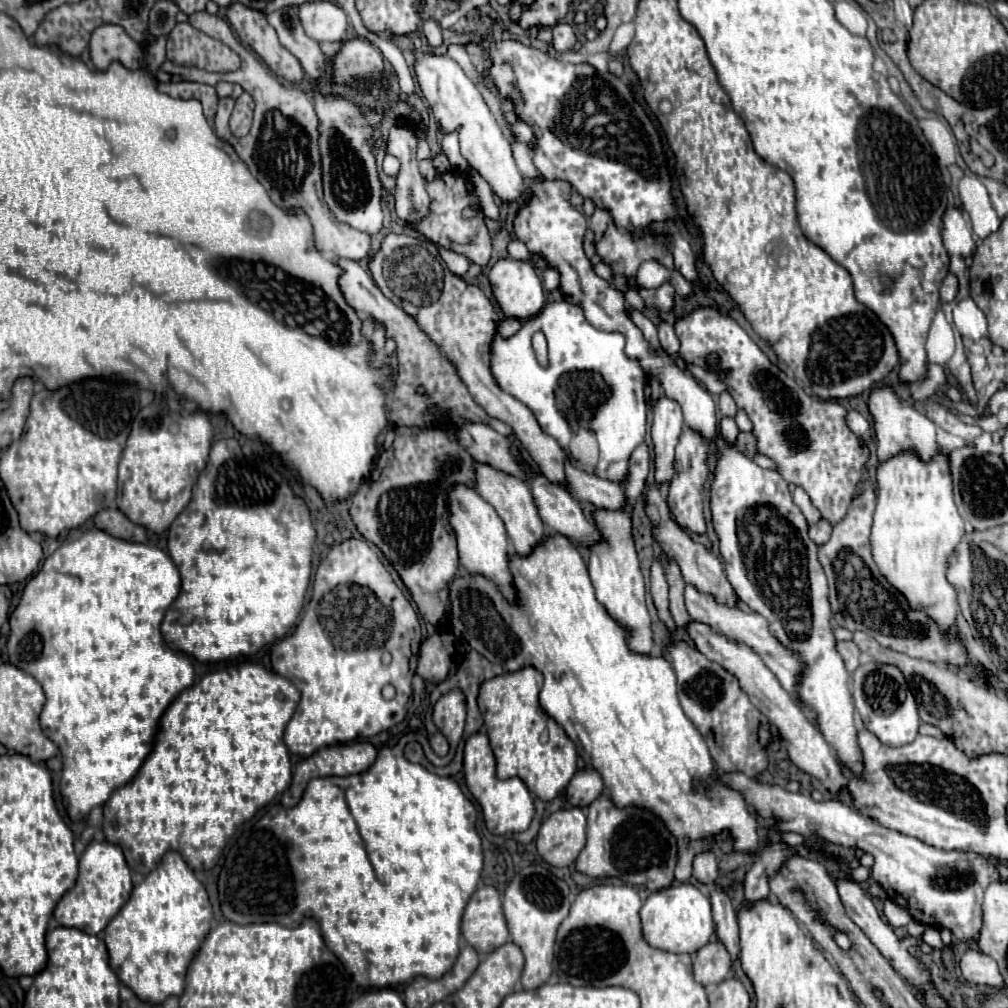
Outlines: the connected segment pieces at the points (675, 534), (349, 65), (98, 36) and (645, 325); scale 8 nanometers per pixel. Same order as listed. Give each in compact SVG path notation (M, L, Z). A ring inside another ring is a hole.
M646 487L646 497L648 497L648 505L646 505L646 513L652 519L654 525L654 535L656 541L662 545L662 549L668 553L668 557L672 557L680 569L682 575L686 579L688 585L692 585L696 591L704 593L704 595L712 595L718 603L728 605L728 607L736 607L738 605L738 595L734 591L734 587L730 585L728 577L726 577L726 563L720 555L714 555L708 547L704 547L702 543L694 541L690 537L690 533L684 533L676 521L672 521L670 513L668 513L668 505L666 505L666 495L664 491L660 491L658 487Z
M350 39L336 53L336 81L346 83L352 77L382 77L382 53L366 39Z
M104 23L94 29L90 39L90 57L98 71L106 69L110 61L120 61L128 69L142 67L142 47L124 27L114 23Z
M628 307L628 317L630 317L632 323L642 331L642 335L644 335L644 339L648 341L650 349L652 349L654 353L658 353L658 351L660 351L660 343L658 343L656 325L654 325L642 311L638 311L638 309L634 309L634 307Z

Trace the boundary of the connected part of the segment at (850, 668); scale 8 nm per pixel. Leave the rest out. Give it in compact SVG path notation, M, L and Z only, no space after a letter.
M836 641L836 649L844 659L846 671L852 675L860 665L860 661L858 661L860 659L860 649L852 641Z

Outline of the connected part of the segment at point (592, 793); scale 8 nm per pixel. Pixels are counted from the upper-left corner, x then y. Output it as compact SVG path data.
M584 769L578 771L570 781L566 789L566 799L572 807L588 807L594 799L602 795L602 789L602 777L592 769Z

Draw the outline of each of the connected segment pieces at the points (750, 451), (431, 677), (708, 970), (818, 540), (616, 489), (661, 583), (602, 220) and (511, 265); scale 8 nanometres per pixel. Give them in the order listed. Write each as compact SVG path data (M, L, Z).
M738 433L738 439L736 439L736 445L738 445L738 451L742 451L746 457L754 459L758 455L758 439L754 433Z
M450 631L434 633L422 641L420 659L418 659L418 675L426 681L438 683L444 681L453 663L456 652L455 637Z
M708 943L694 957L694 979L704 987L718 985L728 977L730 963L730 955L722 943Z
M820 519L818 523L814 523L810 527L810 539L816 543L816 545L822 545L830 539L832 535L832 525L826 521L826 519Z
M566 463L566 477L568 477L568 491L578 501L590 501L600 509L614 509L614 511L624 509L624 505L628 503L622 485L580 471L572 463Z
M654 559L652 561L652 595L654 595L654 601L656 601L656 609L658 609L658 615L660 619L670 627L674 629L674 621L668 613L668 585L666 585L666 579L664 579L664 571L662 571L662 561L660 559Z
M596 209L596 211L594 211L594 215L590 217L590 229L594 231L596 239L602 237L602 233L606 231L606 227L608 227L610 221L612 221L612 219L610 219L608 211L604 211L604 209Z
M510 257L498 259L488 279L504 315L528 319L544 307L544 289L530 263Z

